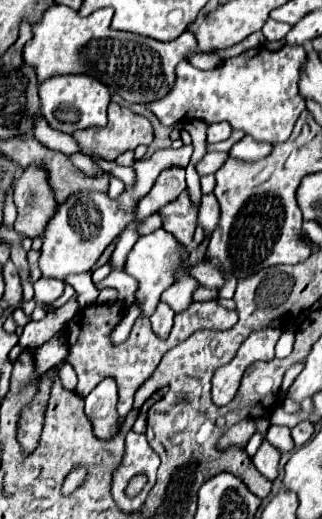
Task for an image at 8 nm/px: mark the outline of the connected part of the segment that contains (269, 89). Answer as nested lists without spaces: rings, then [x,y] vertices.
[[[288,44],[278,52],[266,48],[248,50],[208,72],[182,60],[176,66],[172,90],[162,100],[146,104],[146,108],[162,126],[174,126],[180,120],[204,120],[208,124],[228,122],[234,130],[244,130],[256,140],[276,144],[290,136],[300,112],[306,108],[298,92],[298,64],[302,60],[306,60],[304,48]]]

